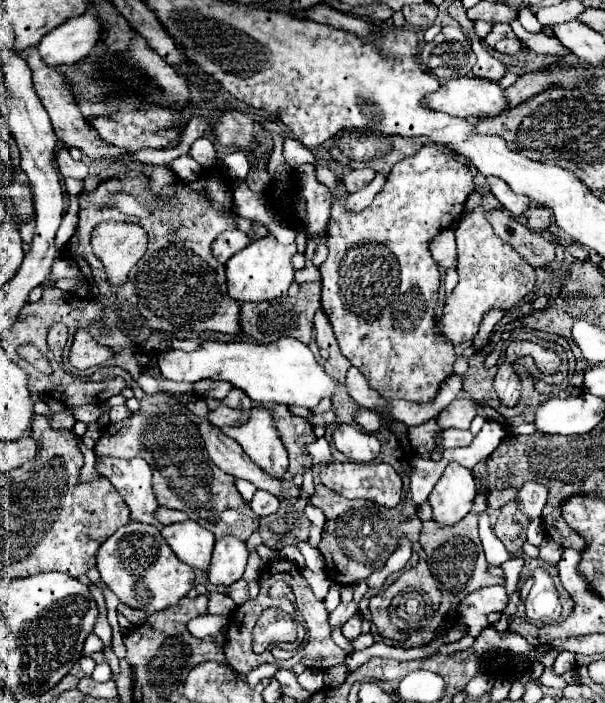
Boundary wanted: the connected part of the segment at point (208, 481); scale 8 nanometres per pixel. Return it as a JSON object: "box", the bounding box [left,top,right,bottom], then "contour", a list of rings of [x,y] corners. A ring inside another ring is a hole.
{"box":[95,372,259,542],"contour":[[[123,372],[121,378],[135,390],[135,398],[141,400],[141,410],[133,412],[125,422],[117,422],[113,426],[109,424],[97,442],[95,454],[119,458],[141,456],[153,470],[153,492],[159,506],[185,512],[191,520],[197,520],[217,538],[235,536],[247,542],[247,538],[259,528],[259,518],[251,512],[251,508],[247,514],[247,502],[237,492],[235,478],[211,464],[211,458],[203,448],[203,438],[191,424],[189,416],[169,410],[167,402],[175,400],[171,394],[145,394],[141,388],[137,388],[137,382],[130,374]],[[225,510],[237,510],[243,516],[221,520]]]}

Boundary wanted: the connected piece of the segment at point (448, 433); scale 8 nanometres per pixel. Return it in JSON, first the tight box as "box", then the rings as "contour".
{"box":[443,429,473,448],"contour":[[[446,429],[443,434],[443,448],[457,448],[457,446],[465,446],[473,440],[473,434],[469,430]]]}

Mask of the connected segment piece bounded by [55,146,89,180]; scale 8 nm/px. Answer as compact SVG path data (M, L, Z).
M61 146L61 150L57 152L55 156L55 162L57 162L57 168L63 176L71 176L71 178L79 178L83 180L87 174L89 174L89 168L85 162L81 160L73 160L67 146Z

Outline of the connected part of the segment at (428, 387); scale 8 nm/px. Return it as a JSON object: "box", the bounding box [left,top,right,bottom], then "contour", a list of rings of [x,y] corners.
{"box":[319,144,473,402],"contour":[[[425,144],[423,148],[419,148],[419,152],[415,156],[409,156],[401,162],[395,164],[391,176],[387,178],[385,182],[385,188],[375,196],[373,204],[369,208],[365,208],[363,212],[359,214],[353,214],[353,212],[347,212],[345,210],[345,194],[343,196],[333,196],[333,210],[331,210],[331,220],[329,220],[329,226],[327,226],[327,248],[329,248],[329,256],[325,260],[325,264],[319,268],[321,270],[321,282],[323,282],[323,312],[327,314],[331,326],[333,326],[333,332],[335,332],[335,338],[341,346],[341,352],[343,356],[353,364],[357,366],[365,380],[369,382],[369,386],[379,394],[383,396],[385,400],[409,400],[409,402],[431,402],[435,398],[435,394],[439,392],[439,386],[441,382],[445,382],[445,378],[449,378],[453,374],[453,360],[455,360],[455,350],[451,344],[447,344],[441,336],[435,334],[435,308],[437,308],[437,294],[439,294],[439,266],[435,264],[435,260],[431,258],[431,252],[427,250],[427,244],[433,240],[435,234],[439,234],[443,228],[449,228],[455,220],[459,220],[459,216],[463,214],[463,208],[465,208],[465,200],[467,196],[473,192],[473,172],[469,170],[469,166],[457,162],[455,158],[451,156],[445,156],[445,152],[433,144]]]}

